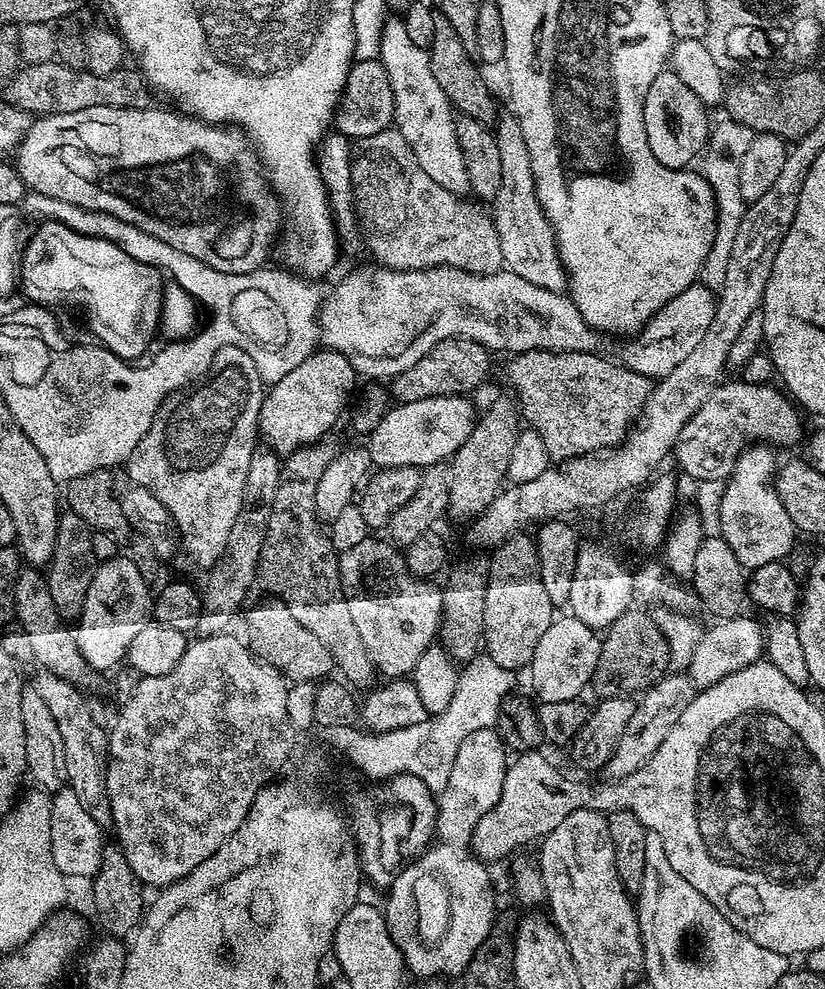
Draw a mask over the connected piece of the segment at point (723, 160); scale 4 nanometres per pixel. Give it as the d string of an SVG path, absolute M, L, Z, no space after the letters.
M731 118L723 119L711 125L708 142L702 153L702 175L716 199L716 233L710 254L706 254L704 265L700 268L698 280L714 294L719 293L720 287L726 282L726 266L730 263L730 253L734 250L734 237L738 234L738 226L742 226L746 205L742 190L738 190L738 166L742 166L742 154L746 154L746 146L750 146L754 135L752 129L745 124Z

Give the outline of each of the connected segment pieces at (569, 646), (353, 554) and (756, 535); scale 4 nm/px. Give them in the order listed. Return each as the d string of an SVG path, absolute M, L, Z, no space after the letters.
M571 614L553 619L552 625L542 634L542 639L538 641L538 650L534 650L534 658L530 665L532 672L532 684L536 687L537 701L549 704L550 702L566 702L577 699L581 695L580 691L586 689L592 683L592 675L598 666L598 654L600 653L601 637L590 626L586 626L581 620L576 619Z
M369 538L358 542L358 546L354 546L350 552L340 552L338 559L340 561L340 581L344 587L344 593L346 594L346 602L350 602L350 615L354 622L354 627L358 629L358 635L362 638L362 646L366 646L366 654L370 654L370 662L373 669L377 673L380 672L384 675L384 678L408 678L411 677L415 666L418 664L418 660L422 657L422 654L428 647L434 644L437 639L438 633L441 630L442 617L444 614L444 598L442 591L439 587L435 588L432 585L433 581L428 578L421 578L413 574L411 570L406 566L404 561L404 553L397 545L389 542L387 539L381 538L381 540L375 540L375 538Z
M762 443L745 448L727 479L722 497L720 538L734 550L735 557L745 570L766 566L766 562L784 560L798 537L798 529L786 506L782 506L782 498L778 498L776 493L774 477L778 471L778 459L775 454L769 445Z

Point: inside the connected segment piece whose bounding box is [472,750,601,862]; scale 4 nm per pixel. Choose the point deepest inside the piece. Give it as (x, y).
(535, 797)

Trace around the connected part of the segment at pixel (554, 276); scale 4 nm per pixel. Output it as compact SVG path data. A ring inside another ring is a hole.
M511 110L501 111L497 115L494 121L494 135L502 172L500 189L496 199L490 204L490 215L496 225L498 242L502 246L504 268L518 274L518 278L526 278L526 282L534 286L563 293L566 277L560 255L556 253L556 235L536 197L526 138L522 138L522 126L518 126L518 118Z

